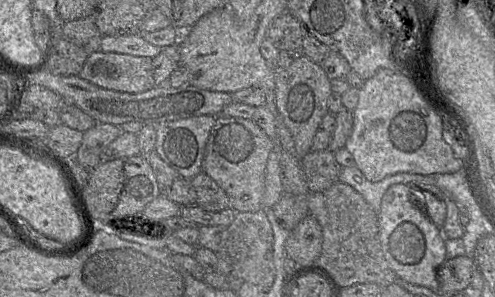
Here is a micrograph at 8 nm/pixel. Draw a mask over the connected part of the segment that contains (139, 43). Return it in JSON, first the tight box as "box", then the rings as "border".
{"box":[100,34,162,57],"border":[[[142,34],[122,36],[102,36],[100,50],[116,52],[140,57],[156,57],[162,50],[161,47],[147,42]]]}

